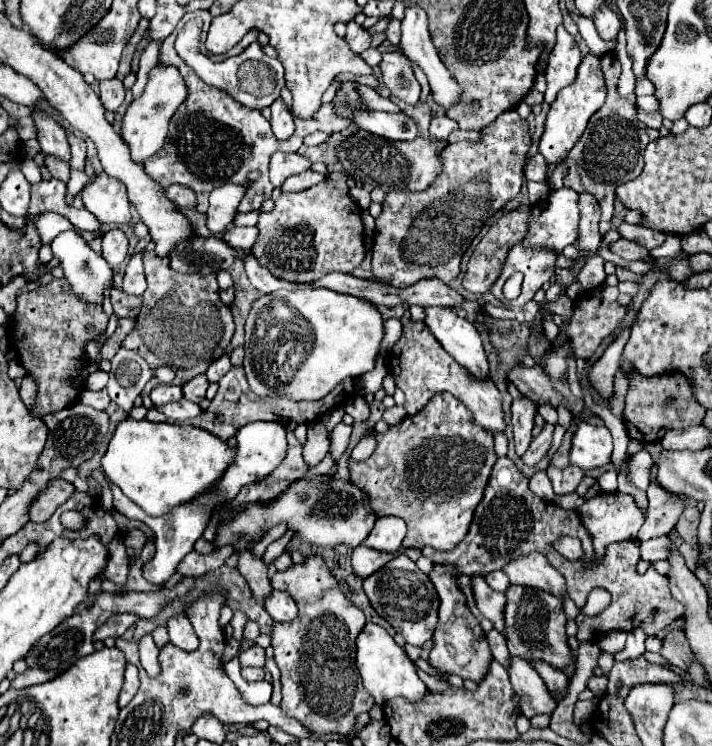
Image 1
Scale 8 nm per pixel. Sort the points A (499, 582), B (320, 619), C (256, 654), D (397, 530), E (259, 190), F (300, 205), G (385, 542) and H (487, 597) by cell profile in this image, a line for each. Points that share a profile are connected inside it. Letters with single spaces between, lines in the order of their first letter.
A
B
C
D G
E
F
H

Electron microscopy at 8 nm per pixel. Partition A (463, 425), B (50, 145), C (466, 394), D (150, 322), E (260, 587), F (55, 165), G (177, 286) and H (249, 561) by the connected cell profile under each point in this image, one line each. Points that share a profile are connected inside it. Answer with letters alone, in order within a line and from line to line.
A
B
C
D G
E H
F

